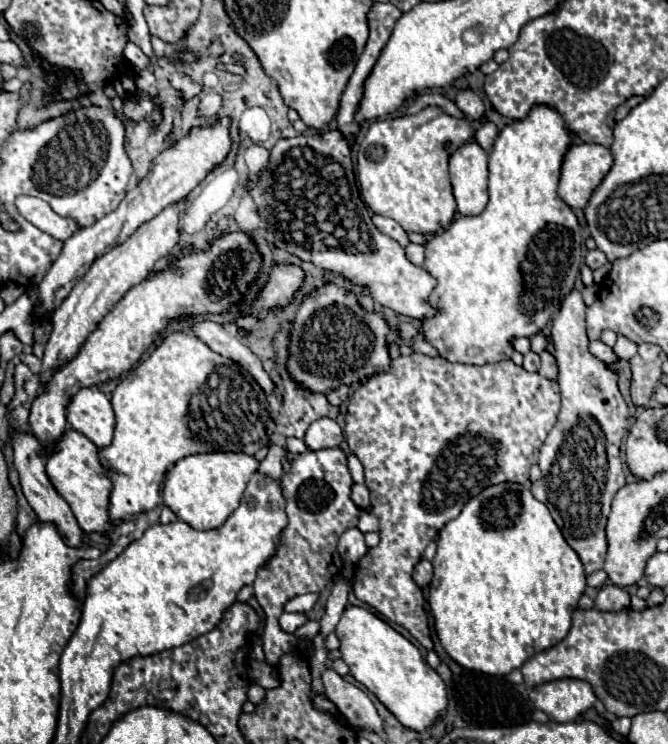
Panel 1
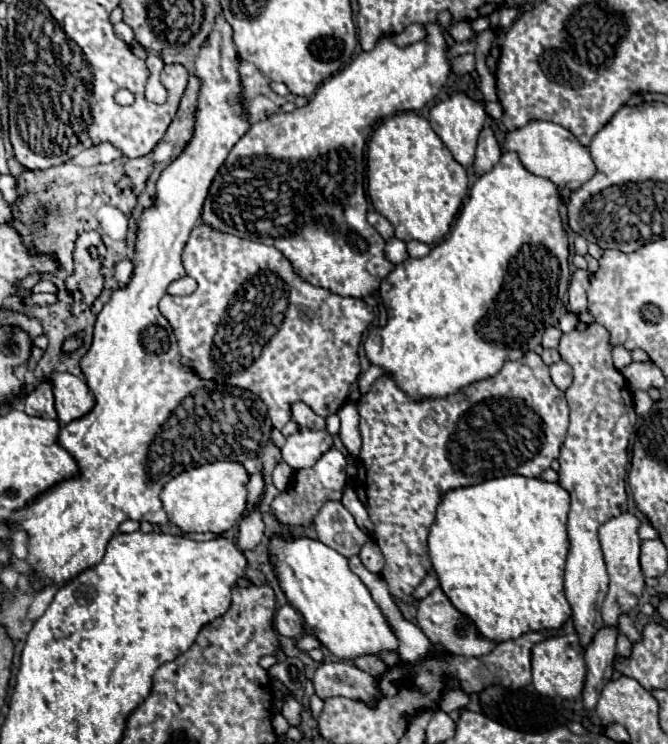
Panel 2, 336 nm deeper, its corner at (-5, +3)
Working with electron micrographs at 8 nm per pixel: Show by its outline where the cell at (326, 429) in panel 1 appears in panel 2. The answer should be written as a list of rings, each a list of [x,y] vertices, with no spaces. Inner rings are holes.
[[[299,429],[297,433],[287,437],[287,443],[281,449],[281,455],[287,465],[299,471],[305,467],[313,467],[315,461],[331,447],[333,447],[333,437],[327,431]]]

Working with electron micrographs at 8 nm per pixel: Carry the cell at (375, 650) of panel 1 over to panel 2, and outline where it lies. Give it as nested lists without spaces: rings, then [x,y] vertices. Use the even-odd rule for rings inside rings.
[[[273,535],[267,543],[269,559],[273,565],[273,573],[279,581],[281,591],[289,599],[289,603],[303,615],[305,623],[313,629],[313,635],[337,657],[341,659],[353,659],[365,653],[379,653],[385,649],[397,649],[397,637],[393,629],[387,625],[381,609],[375,605],[369,589],[361,583],[361,579],[349,569],[347,559],[337,553],[335,549],[327,547],[321,541],[309,539],[309,537],[297,537],[297,539],[283,539],[281,535]]]

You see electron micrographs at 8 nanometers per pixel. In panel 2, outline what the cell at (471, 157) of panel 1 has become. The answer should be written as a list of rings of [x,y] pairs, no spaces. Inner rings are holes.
[[[461,91],[453,93],[447,101],[441,101],[437,105],[433,105],[431,111],[429,111],[429,123],[431,123],[433,131],[441,137],[441,141],[445,143],[445,147],[453,153],[455,161],[461,163],[463,167],[469,167],[473,163],[477,137],[479,137],[479,133],[483,129],[485,119],[487,119],[485,103],[471,99],[469,95],[465,95]]]

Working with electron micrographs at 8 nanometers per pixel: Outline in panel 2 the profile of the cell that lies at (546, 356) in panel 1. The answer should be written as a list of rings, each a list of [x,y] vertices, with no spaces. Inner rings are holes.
[[[565,361],[553,363],[553,365],[549,367],[549,371],[551,371],[551,379],[553,379],[553,383],[555,383],[561,391],[565,391],[565,389],[571,385],[571,381],[573,381],[573,373],[571,373],[571,367],[569,367]]]

